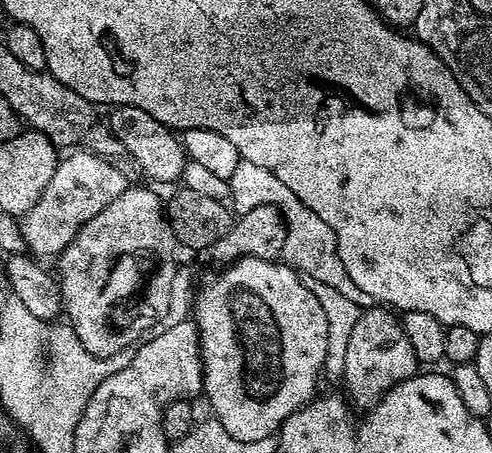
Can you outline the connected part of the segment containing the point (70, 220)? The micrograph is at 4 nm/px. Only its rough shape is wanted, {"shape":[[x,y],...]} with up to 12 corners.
{"shape":[[64,154],[22,216],[27,251],[60,255],[127,191],[119,165]]}

